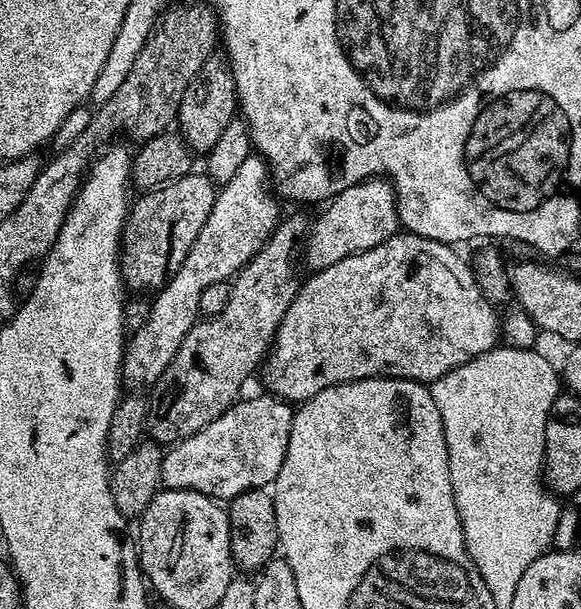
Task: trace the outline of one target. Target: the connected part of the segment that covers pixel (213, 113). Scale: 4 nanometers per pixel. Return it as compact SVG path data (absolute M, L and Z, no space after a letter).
M213 54L193 78L193 82L189 82L189 90L185 90L185 98L181 98L177 117L178 135L182 136L192 153L211 152L217 138L221 138L225 126L229 126L229 122L236 115L238 106L239 95L235 92L230 67L222 55Z

